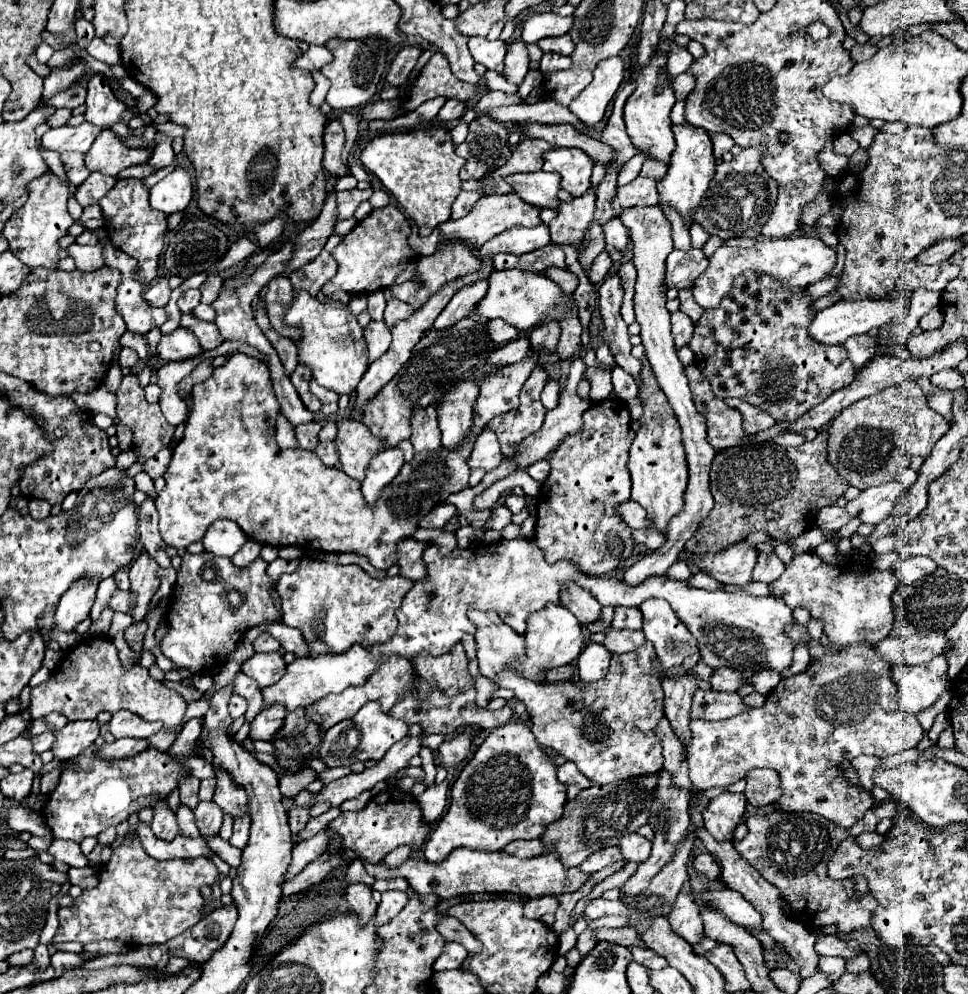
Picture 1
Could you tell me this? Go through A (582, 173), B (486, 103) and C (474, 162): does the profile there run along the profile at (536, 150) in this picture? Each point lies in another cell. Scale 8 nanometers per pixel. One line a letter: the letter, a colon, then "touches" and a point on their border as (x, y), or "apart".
A: touches (543, 158)
B: apart
C: touches (505, 162)

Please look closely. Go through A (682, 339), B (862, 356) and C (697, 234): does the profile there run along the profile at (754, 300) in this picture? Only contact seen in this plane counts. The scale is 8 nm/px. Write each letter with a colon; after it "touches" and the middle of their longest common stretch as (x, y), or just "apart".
A: touches (692, 335)
B: touches (848, 355)
C: apart

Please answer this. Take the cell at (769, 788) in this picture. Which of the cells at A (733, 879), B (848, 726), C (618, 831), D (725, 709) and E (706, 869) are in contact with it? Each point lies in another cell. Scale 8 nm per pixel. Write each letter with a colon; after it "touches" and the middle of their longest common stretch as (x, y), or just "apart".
A: apart
B: touches (778, 778)
C: apart
D: apart
E: apart

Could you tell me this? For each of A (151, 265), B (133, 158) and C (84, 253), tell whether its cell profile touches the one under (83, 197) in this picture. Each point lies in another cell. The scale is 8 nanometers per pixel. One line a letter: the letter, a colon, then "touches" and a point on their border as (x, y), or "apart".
A: touches (108, 191)
B: touches (103, 173)
C: apart

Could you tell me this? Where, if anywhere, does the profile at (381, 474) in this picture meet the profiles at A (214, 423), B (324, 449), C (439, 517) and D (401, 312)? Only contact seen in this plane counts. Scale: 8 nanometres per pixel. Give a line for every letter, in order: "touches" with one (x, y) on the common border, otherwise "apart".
A: touches (383, 488)
B: apart
C: apart
D: apart

